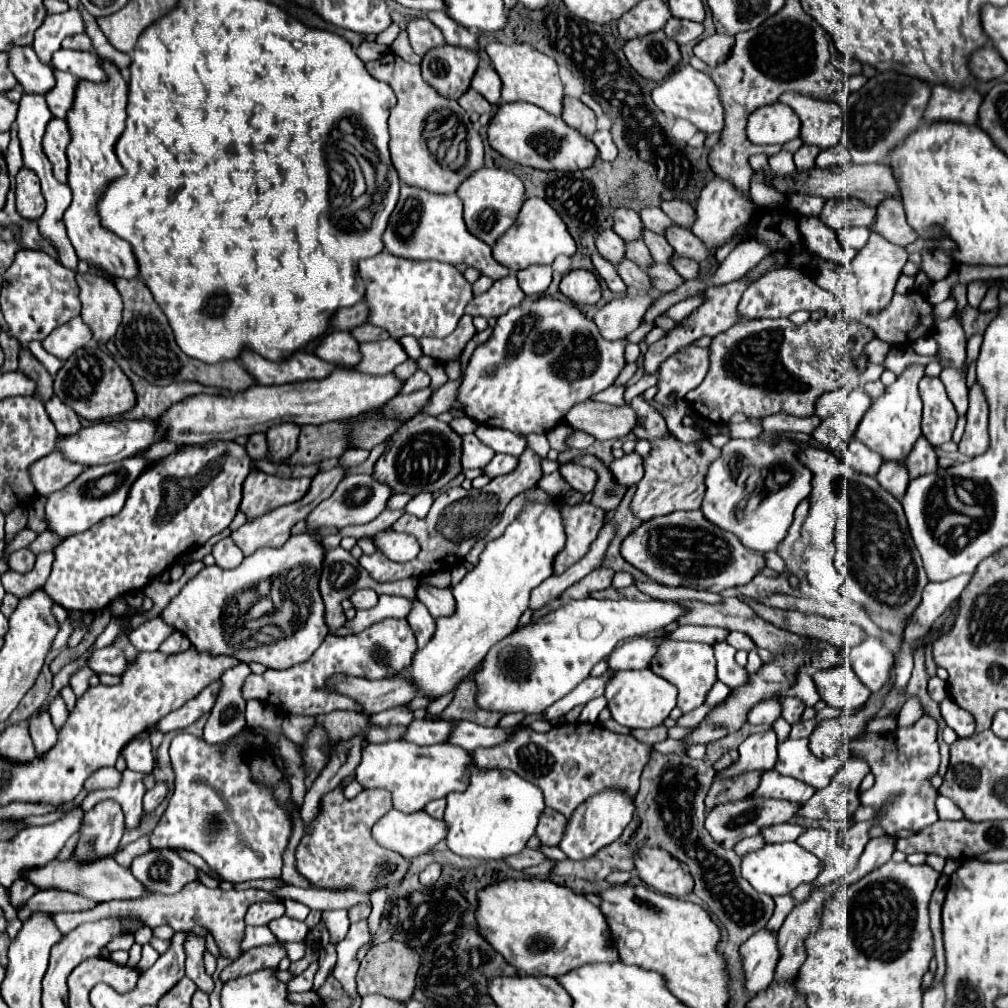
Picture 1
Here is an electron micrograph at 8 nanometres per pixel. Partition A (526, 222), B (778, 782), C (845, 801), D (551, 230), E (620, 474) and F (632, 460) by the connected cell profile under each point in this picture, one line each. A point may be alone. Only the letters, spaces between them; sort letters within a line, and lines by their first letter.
A D
B
C
E F

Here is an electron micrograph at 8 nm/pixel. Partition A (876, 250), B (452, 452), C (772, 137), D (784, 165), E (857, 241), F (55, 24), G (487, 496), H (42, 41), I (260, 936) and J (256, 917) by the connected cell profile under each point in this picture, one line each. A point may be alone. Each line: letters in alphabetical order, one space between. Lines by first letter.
A
B
C
D
E
F H
G
I
J

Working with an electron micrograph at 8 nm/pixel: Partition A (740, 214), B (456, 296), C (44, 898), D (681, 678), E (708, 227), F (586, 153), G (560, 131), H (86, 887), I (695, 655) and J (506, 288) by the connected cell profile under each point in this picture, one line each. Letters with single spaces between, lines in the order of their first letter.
A E
B
C
D I
F G
H
J

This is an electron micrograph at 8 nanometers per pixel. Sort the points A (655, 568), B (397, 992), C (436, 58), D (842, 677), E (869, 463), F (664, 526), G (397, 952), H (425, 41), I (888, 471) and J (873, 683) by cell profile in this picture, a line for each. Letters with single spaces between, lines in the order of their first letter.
A F
B G
C
D
E
H
I
J

